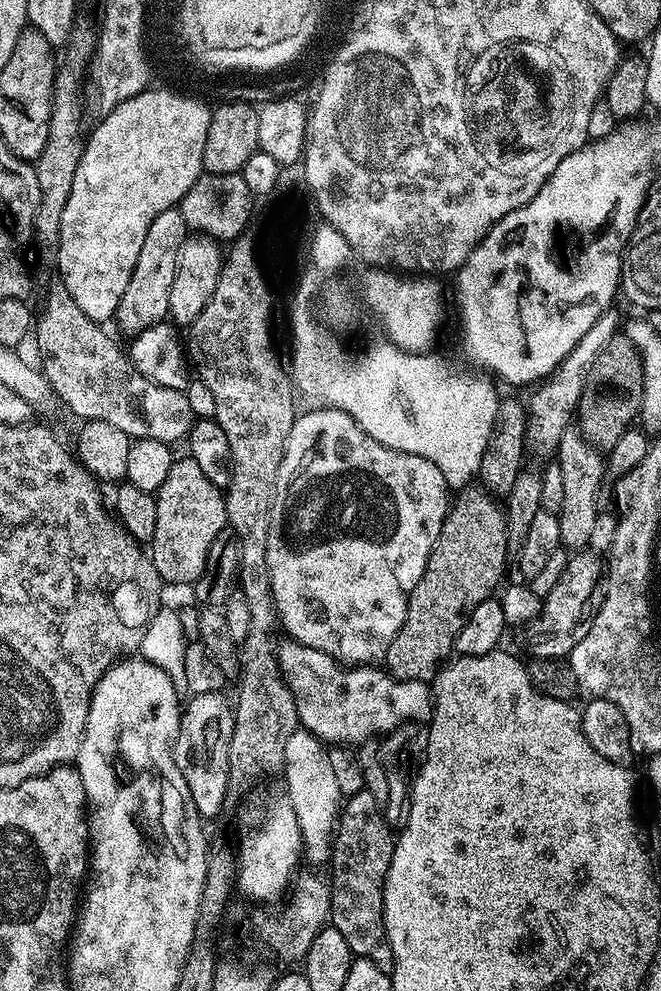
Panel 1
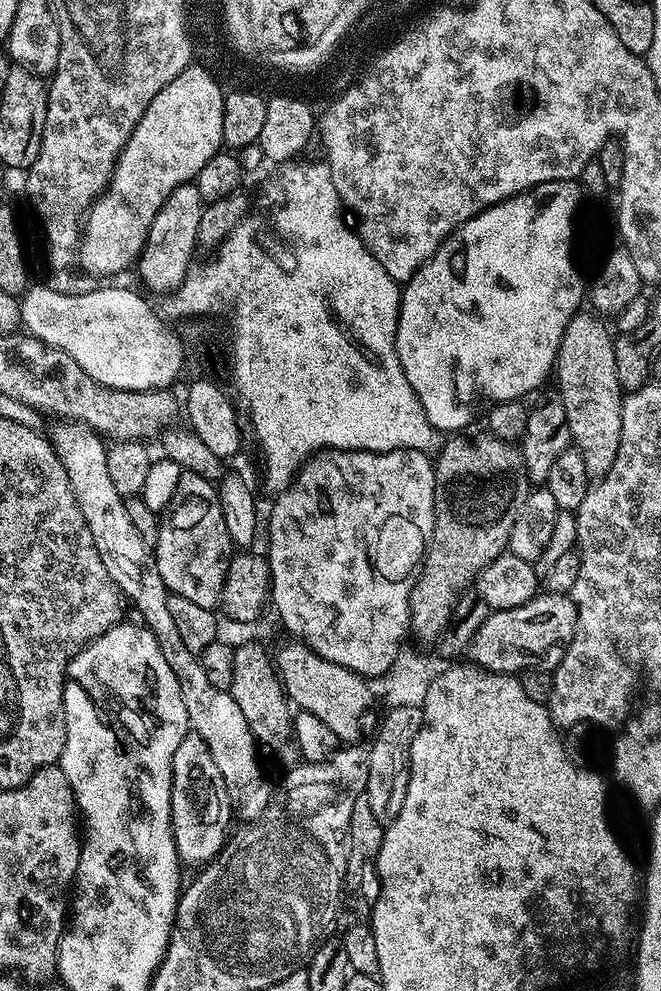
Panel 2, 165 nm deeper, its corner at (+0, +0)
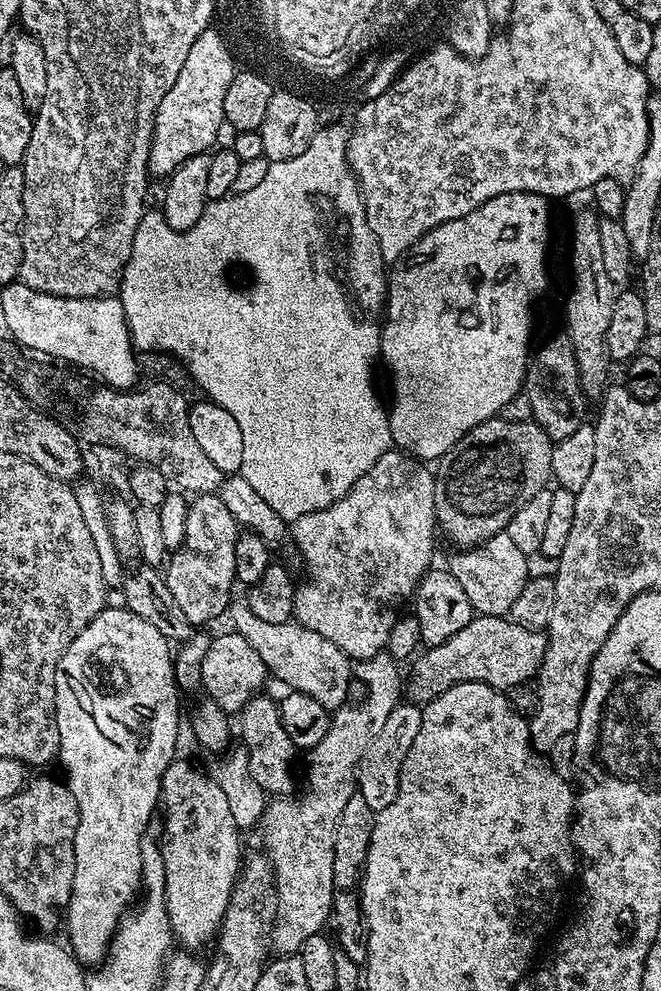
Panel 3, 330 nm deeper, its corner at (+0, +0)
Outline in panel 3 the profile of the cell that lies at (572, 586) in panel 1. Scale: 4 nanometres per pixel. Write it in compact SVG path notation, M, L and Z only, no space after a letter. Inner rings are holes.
M473 615L472 621L462 626L454 638L446 638L446 642L428 648L425 656L415 657L412 677L406 680L407 699L423 706L462 682L482 682L497 690L513 688L531 681L540 671L547 645L543 631L517 624L511 618Z

